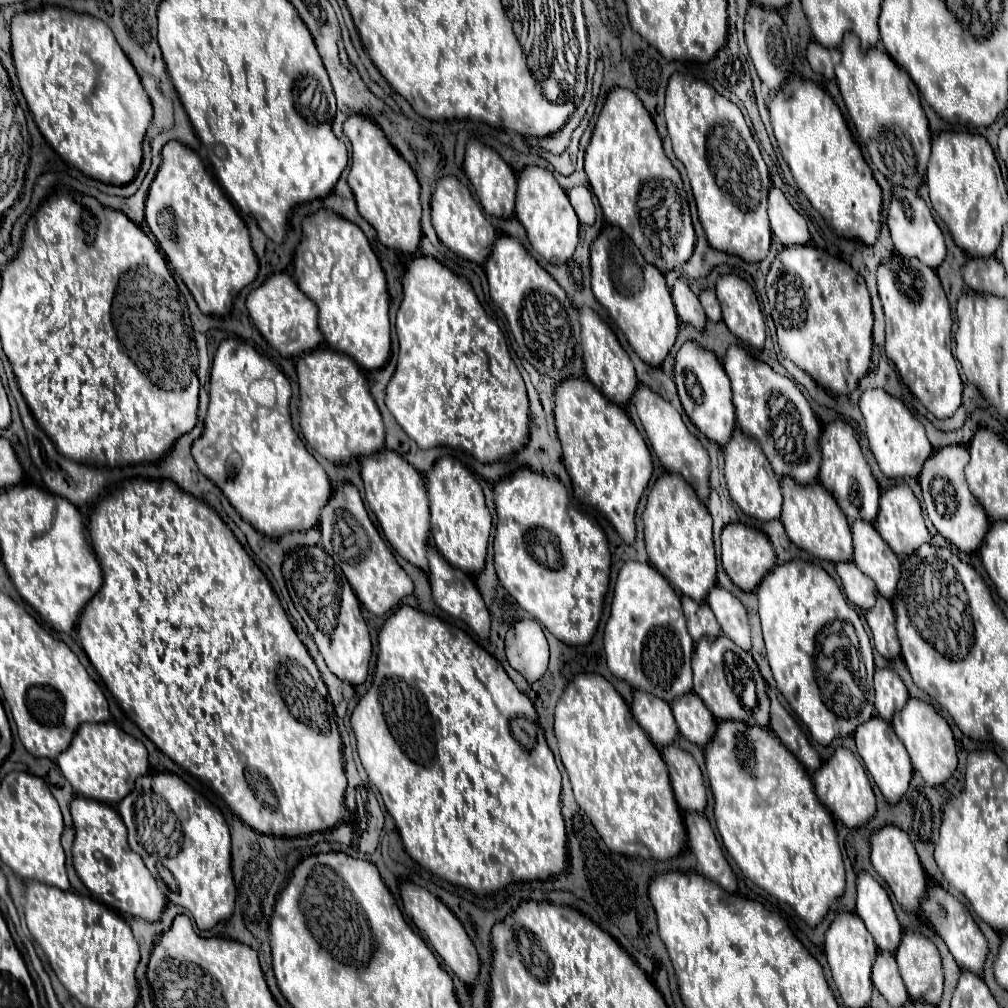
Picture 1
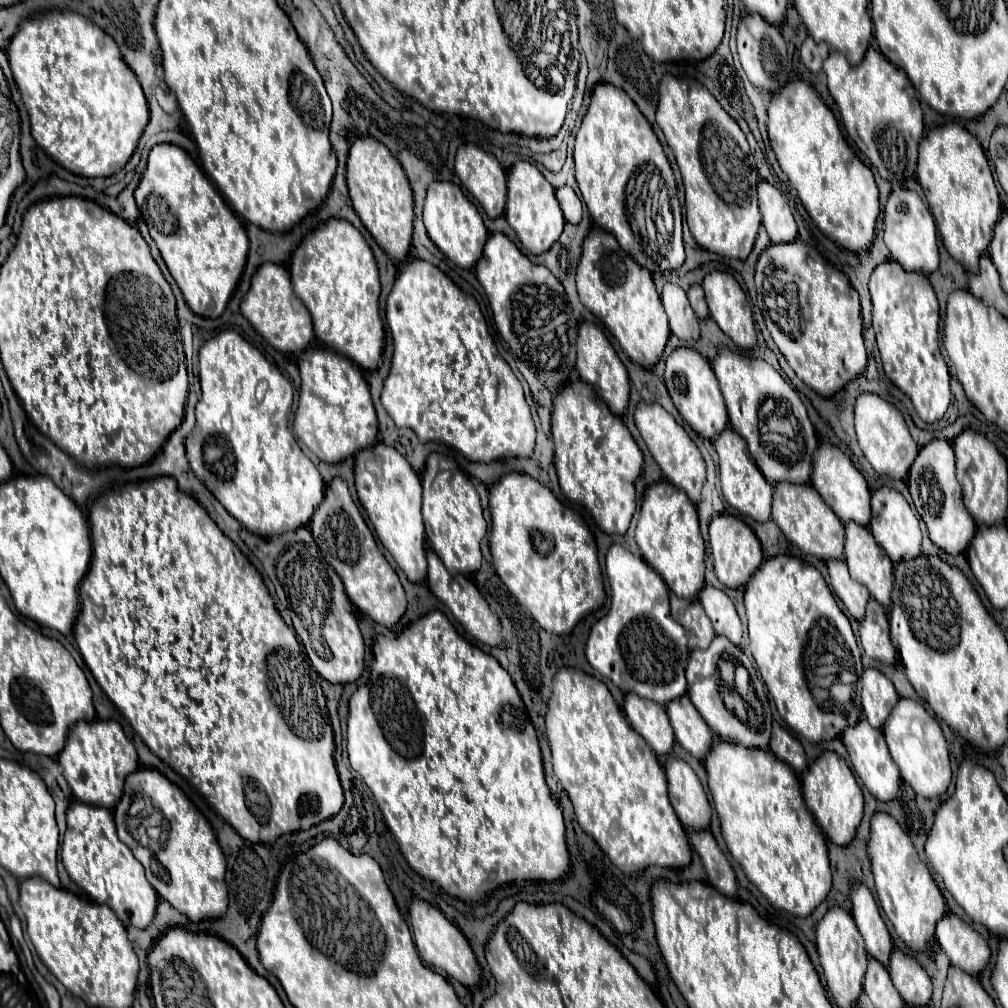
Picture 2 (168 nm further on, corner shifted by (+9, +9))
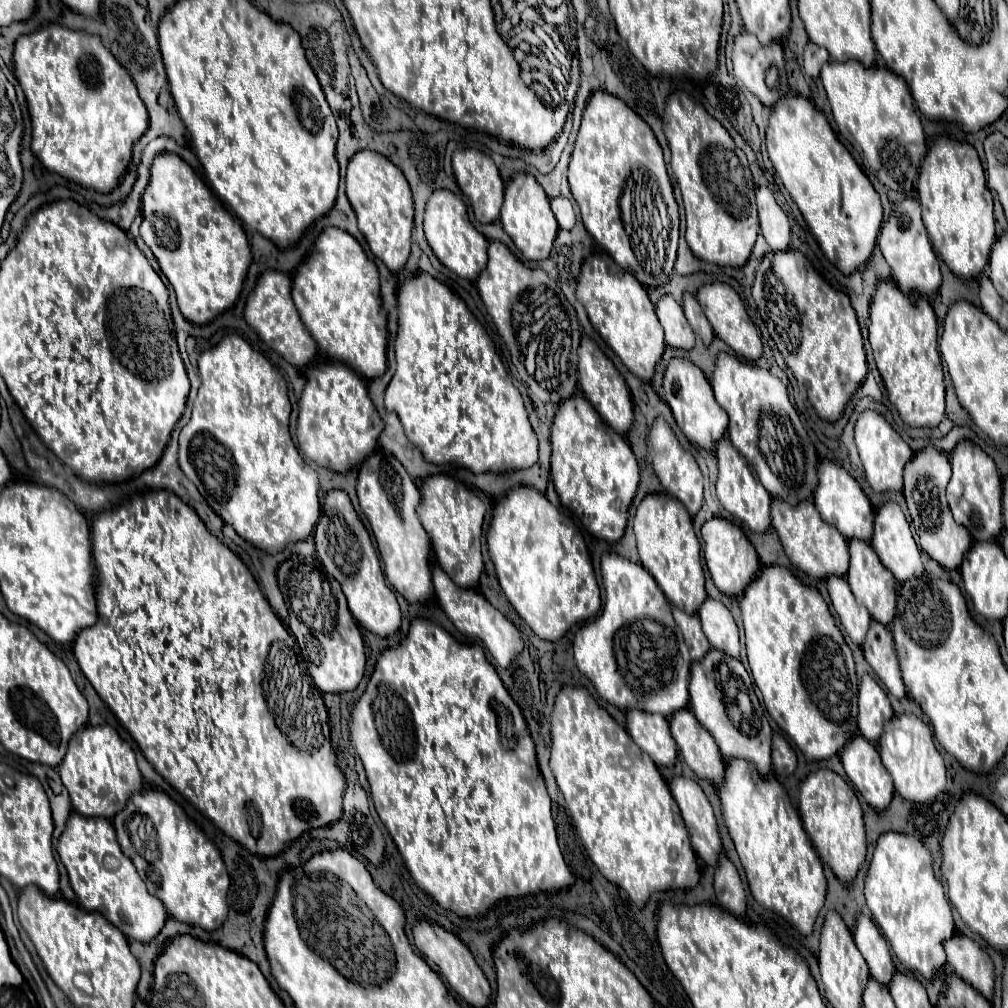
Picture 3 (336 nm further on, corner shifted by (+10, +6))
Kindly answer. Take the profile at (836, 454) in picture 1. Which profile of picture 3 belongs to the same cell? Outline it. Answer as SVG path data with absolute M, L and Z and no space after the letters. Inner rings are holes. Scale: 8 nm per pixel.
M822 461L818 465L818 487L814 491L814 505L820 513L820 517L826 523L834 525L846 539L870 541L872 523L874 523L872 505L870 505L868 497L864 495L864 491L860 489L860 485L840 465L834 465L832 461Z

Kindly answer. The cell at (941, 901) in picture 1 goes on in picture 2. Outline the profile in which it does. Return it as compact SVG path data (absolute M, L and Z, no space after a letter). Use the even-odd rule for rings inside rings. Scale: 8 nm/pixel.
M945 914L937 922L935 938L949 956L951 964L965 970L967 974L979 974L991 958L991 950L981 934L957 914Z

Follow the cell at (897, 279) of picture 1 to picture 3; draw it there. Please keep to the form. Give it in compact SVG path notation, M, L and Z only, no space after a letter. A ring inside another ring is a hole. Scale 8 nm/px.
M880 281L870 305L870 345L890 403L910 427L936 427L944 417L944 377L938 353L938 325L928 299L916 305L890 281Z

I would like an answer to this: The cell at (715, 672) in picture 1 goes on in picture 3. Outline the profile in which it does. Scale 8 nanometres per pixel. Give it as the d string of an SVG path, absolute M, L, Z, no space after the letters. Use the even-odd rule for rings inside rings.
M708 651L708 655L702 659L702 661L696 661L692 663L692 677L690 677L690 711L694 713L694 717L712 733L712 737L716 739L718 747L720 747L720 753L722 757L728 761L728 759L746 759L750 761L758 775L760 777L768 777L772 775L772 761L770 761L770 739L772 739L772 729L768 723L762 723L758 733L748 737L744 735L738 727L732 725L732 721L728 719L726 715L726 707L724 707L724 701L722 701L722 693L720 689L716 687L716 669L718 665L724 661L724 653L722 651Z

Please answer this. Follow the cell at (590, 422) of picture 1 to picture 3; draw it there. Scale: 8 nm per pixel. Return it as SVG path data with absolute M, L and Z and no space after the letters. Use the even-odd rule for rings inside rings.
M582 395L566 399L554 415L552 431L552 483L564 507L572 509L586 531L608 543L620 541L626 529L628 507L636 495L640 469L622 435L608 429L590 401Z

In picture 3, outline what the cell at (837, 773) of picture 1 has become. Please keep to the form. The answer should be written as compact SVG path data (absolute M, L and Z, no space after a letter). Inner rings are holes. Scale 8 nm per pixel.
M820 769L806 777L800 787L800 819L806 835L810 837L818 857L832 869L840 883L850 883L864 857L866 857L866 835L862 821L862 807L848 787L848 783L834 771Z

